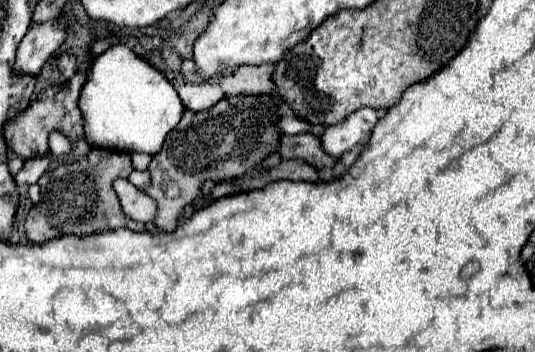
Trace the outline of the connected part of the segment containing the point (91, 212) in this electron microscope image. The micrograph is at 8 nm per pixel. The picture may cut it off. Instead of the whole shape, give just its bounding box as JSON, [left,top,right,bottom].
[25,146,145,244]

